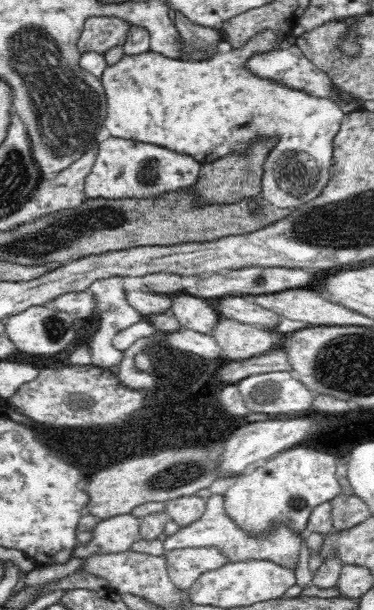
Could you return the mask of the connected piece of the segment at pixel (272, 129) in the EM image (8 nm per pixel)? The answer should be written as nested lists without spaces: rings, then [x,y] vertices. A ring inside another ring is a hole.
[[[264,31],[252,37],[246,47],[220,51],[202,60],[172,59],[150,49],[136,54],[125,53],[118,62],[107,65],[100,77],[107,99],[104,125],[112,137],[150,142],[192,156],[201,164],[216,161],[232,150],[243,152],[252,138],[278,136],[280,143],[270,151],[264,163],[260,195],[279,208],[296,208],[315,198],[328,183],[333,164],[334,137],[340,131],[345,114],[330,99],[318,99],[268,80],[260,80],[243,66],[246,58],[253,53],[267,52],[284,45],[277,41],[275,33]]]

